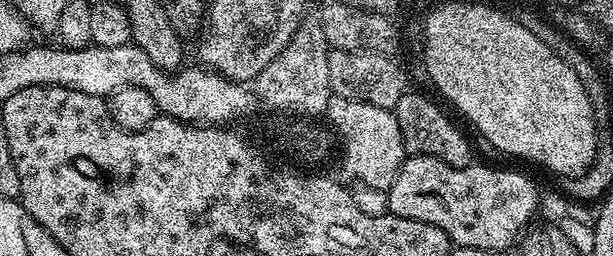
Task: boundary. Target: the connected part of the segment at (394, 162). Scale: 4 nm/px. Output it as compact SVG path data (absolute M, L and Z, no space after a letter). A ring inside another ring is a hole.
M332 96L328 100L326 118L332 121L331 129L344 137L346 162L351 176L360 181L365 189L386 192L395 182L406 157L395 113L386 108L374 108L374 104L362 104Z

